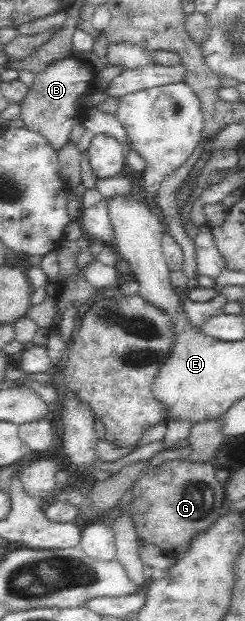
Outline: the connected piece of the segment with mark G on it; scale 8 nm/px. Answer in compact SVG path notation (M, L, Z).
M189 459L165 461L153 468L151 472L147 472L145 476L137 479L128 492L132 493L133 499L139 495L147 495L147 499L151 499L151 508L147 514L133 516L132 523L140 540L158 546L172 556L178 554L179 558L185 556L197 534L203 534L205 530L209 530L225 514L223 512L225 486L219 480L215 480L215 466L213 464L204 464L204 462L203 464L195 464Z

